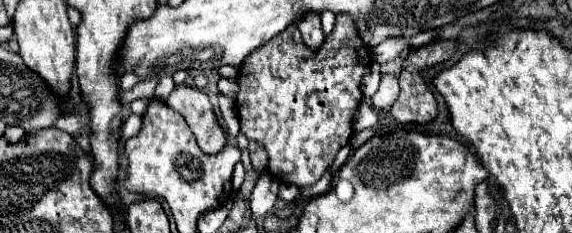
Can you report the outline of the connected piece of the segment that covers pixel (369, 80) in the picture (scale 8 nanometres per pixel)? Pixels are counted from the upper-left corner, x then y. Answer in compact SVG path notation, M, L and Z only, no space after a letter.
M373 62L373 68L369 68L369 72L365 72L363 76L363 94L365 96L373 96L377 92L377 86L379 86L379 66L377 62Z

